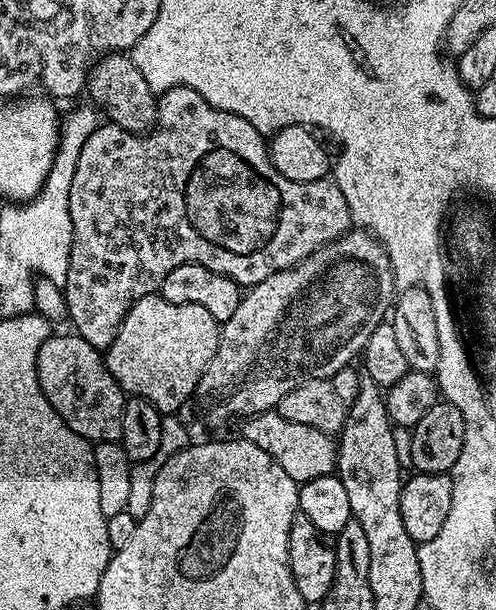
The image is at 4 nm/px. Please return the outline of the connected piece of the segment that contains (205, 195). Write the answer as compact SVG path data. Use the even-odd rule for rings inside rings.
M175 86L157 97L156 124L147 134L131 134L111 124L97 125L95 132L86 140L86 144L82 144L82 152L78 152L74 180L70 180L70 220L72 221L70 264L66 272L66 284L62 287L68 305L68 318L76 325L73 326L75 333L80 334L82 340L86 340L86 344L101 352L107 351L108 345L114 340L116 329L122 324L129 308L138 300L142 300L142 296L157 293L162 280L166 280L166 276L174 272L174 268L187 262L198 264L202 268L210 268L210 272L218 272L234 280L241 288L251 288L266 280L266 276L274 276L274 272L282 272L306 260L318 248L347 234L353 225L346 196L342 196L342 188L338 188L335 181L328 178L313 182L286 180L286 176L279 174L268 158L268 142L265 135L260 134L258 128L254 128L254 124L230 112L214 108L189 86Z

